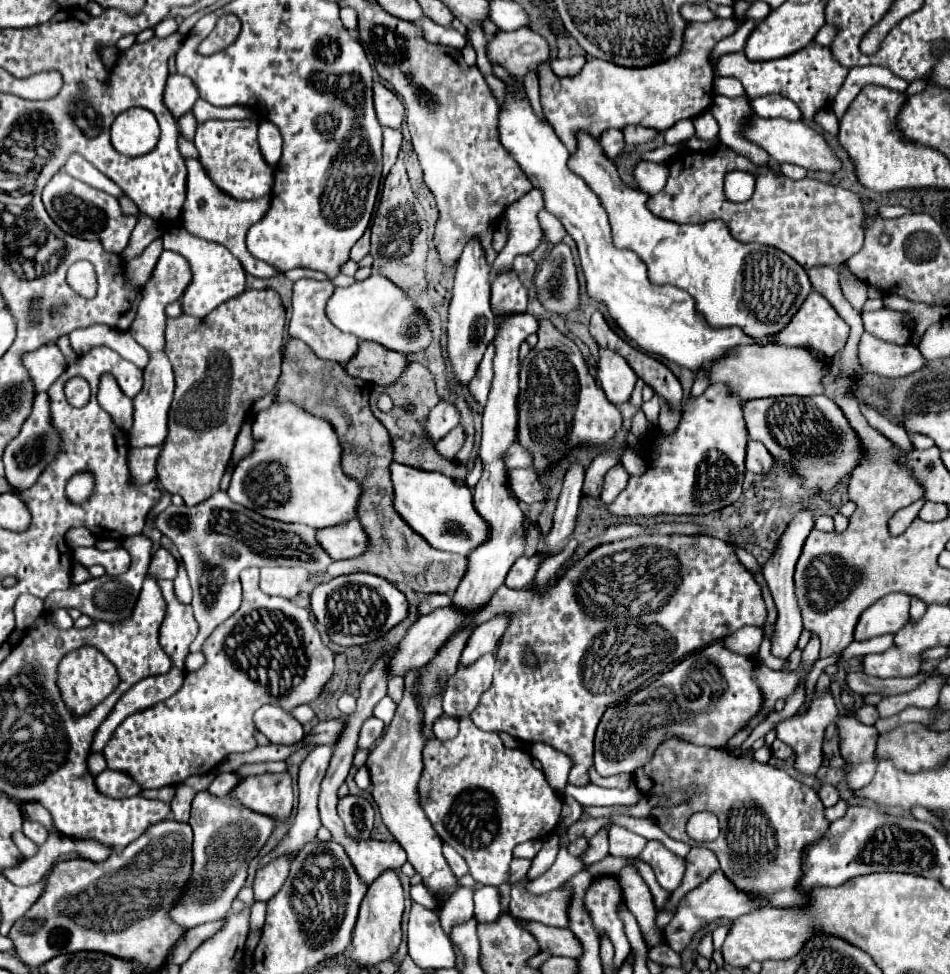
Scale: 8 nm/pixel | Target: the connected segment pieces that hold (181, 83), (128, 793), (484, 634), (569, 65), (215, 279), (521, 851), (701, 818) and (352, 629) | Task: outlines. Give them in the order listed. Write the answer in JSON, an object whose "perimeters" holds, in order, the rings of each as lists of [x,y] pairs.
{"perimeters":[[[[170,75],[168,83],[166,83],[166,105],[172,111],[174,117],[180,117],[184,113],[188,113],[192,109],[192,105],[196,103],[198,95],[198,87],[194,87],[194,81],[186,79],[184,75]]],[[[104,769],[96,777],[96,787],[100,793],[106,793],[108,797],[114,797],[114,799],[134,797],[134,795],[142,793],[142,787],[130,775],[120,773],[120,771],[112,771],[112,769]]],[[[498,615],[498,617],[494,617],[492,621],[478,625],[478,627],[472,631],[470,641],[466,643],[466,647],[464,647],[464,651],[462,651],[460,663],[462,663],[464,667],[468,667],[470,663],[478,661],[482,655],[494,653],[498,641],[502,639],[502,633],[504,633],[504,629],[506,629],[506,623],[508,623],[508,617],[506,617],[506,615]]],[[[566,57],[566,59],[554,59],[552,63],[552,71],[560,77],[574,77],[578,75],[578,71],[584,67],[582,57]]],[[[170,227],[170,231],[164,231],[162,241],[164,241],[164,249],[176,251],[182,257],[186,257],[190,267],[192,267],[192,273],[194,273],[192,283],[188,285],[184,297],[180,299],[184,313],[202,319],[212,309],[216,309],[218,305],[222,305],[228,299],[234,299],[240,293],[244,293],[246,271],[242,269],[240,261],[224,245],[214,243],[214,241],[206,241],[206,239],[198,239],[196,235],[190,235],[184,227]]],[[[528,841],[528,843],[522,843],[514,849],[514,857],[528,857],[528,859],[534,859],[536,853],[540,851],[542,847],[542,841]]],[[[707,811],[694,813],[688,819],[686,832],[696,842],[714,841],[720,834],[718,818]]],[[[352,573],[336,577],[328,583],[320,583],[312,591],[310,601],[316,621],[328,631],[334,643],[344,647],[372,643],[402,623],[408,615],[408,601],[404,593],[398,591],[390,581],[372,573]]]]}

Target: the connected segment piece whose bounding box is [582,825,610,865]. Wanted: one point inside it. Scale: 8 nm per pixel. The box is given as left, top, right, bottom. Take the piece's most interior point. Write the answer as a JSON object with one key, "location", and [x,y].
{"location":[598,849]}

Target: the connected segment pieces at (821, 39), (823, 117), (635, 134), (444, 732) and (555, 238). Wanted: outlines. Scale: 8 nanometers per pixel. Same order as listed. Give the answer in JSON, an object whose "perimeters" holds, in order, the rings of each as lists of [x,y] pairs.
{"perimeters":[[[[824,25],[820,31],[818,31],[814,41],[822,46],[829,46],[836,37],[836,27],[832,25]]],[[[822,109],[818,111],[818,115],[814,115],[814,121],[828,133],[836,135],[838,131],[838,117],[832,113],[832,109]]],[[[628,125],[628,127],[624,127],[622,133],[624,133],[624,141],[626,141],[626,145],[638,145],[638,143],[644,143],[644,141],[648,141],[648,139],[652,139],[652,137],[658,135],[658,131],[654,131],[654,129],[636,127],[636,125]]],[[[440,717],[433,724],[433,732],[440,740],[452,739],[459,731],[459,721],[451,717]]],[[[545,208],[539,212],[538,221],[550,243],[556,245],[556,243],[562,241],[562,237],[566,235],[566,231],[564,231],[564,227],[562,227],[562,223],[559,219],[556,219],[556,217]]]]}

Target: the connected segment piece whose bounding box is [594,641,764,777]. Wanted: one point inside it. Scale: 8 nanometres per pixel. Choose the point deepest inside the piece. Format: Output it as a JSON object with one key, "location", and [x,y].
{"location":[706,699]}

